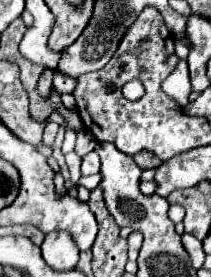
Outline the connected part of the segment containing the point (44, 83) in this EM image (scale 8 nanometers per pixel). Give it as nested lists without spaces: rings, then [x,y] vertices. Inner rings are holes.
[[[45,69],[43,75],[38,82],[38,92],[42,97],[46,97],[52,86],[54,71],[52,69]]]

